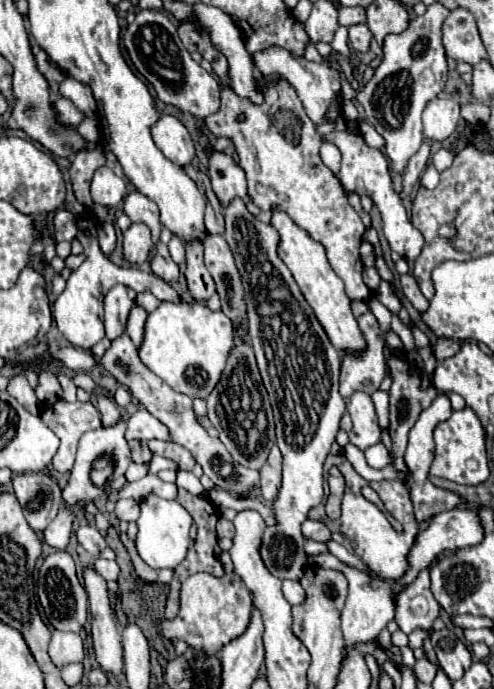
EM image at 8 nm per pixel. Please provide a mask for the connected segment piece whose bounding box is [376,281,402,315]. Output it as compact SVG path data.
M382 281L382 285L378 287L376 297L378 297L378 301L380 301L384 307L388 307L388 311L390 311L392 315L396 315L396 313L402 309L400 299L392 293L392 289L390 289L390 285L386 285L386 281Z

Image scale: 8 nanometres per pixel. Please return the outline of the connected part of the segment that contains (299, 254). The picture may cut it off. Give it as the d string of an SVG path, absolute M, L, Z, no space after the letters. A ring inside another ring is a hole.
M272 205L272 219L270 225L278 231L280 235L280 243L278 243L278 255L280 259L286 263L286 267L290 269L292 277L296 279L304 299L308 301L308 305L312 307L314 315L318 317L318 321L322 323L324 331L328 333L332 345L338 351L358 351L364 349L364 337L358 329L358 323L350 311L350 299L344 293L344 283L342 279L334 273L334 269L330 267L328 259L326 259L326 251L324 247L314 241L302 227L298 227L288 213L280 211L276 205Z

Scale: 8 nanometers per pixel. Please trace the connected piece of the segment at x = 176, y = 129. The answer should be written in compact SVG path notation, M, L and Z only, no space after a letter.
M160 115L160 119L150 127L154 143L160 151L170 157L176 165L186 165L194 157L194 141L188 129L172 115Z

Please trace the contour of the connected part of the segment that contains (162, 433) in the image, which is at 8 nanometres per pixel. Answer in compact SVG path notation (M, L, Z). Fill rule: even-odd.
M138 409L130 419L128 419L128 431L126 439L138 439L138 441L150 441L150 439L162 439L170 441L170 433L166 425L162 425L156 417L150 417L146 409Z

